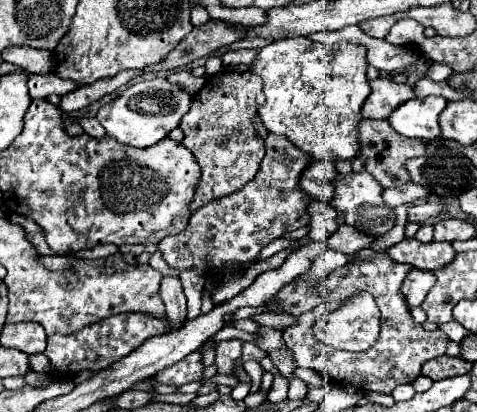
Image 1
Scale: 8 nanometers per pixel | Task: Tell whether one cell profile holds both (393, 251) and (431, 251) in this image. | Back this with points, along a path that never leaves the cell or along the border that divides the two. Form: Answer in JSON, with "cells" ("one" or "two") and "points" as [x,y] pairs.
{"cells":"one","points":[[404,247],[421,252]]}

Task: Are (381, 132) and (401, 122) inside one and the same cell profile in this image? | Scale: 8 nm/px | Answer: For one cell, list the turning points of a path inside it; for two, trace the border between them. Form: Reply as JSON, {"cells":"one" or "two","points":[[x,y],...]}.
{"cells":"two","points":[[388,119],[389,125],[392,126],[392,128],[396,130],[398,134],[401,134],[406,138],[420,139],[421,141],[425,141]]}

